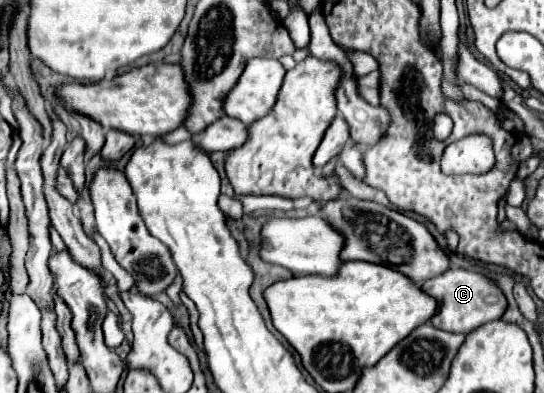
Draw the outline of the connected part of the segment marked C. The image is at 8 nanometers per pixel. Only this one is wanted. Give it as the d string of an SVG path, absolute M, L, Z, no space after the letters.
M448 268L440 276L430 278L428 282L422 284L422 292L430 294L432 298L438 300L438 310L430 318L430 324L434 328L440 328L446 332L468 334L470 330L482 326L484 322L502 318L502 314L506 310L506 298L492 280L488 280L482 274L462 270L462 268Z

